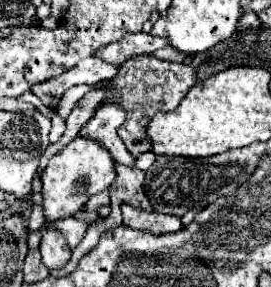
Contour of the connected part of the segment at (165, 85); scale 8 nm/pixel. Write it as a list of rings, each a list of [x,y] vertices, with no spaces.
[[[198,53],[192,57],[190,65],[184,63],[172,63],[156,59],[154,55],[142,55],[142,57],[130,57],[118,71],[118,75],[112,79],[112,89],[118,91],[118,97],[108,97],[106,101],[116,101],[126,109],[126,123],[118,129],[118,135],[122,137],[126,149],[138,157],[150,149],[150,139],[146,137],[146,125],[158,111],[172,111],[186,91],[196,83],[194,69],[206,61],[206,53]]]

